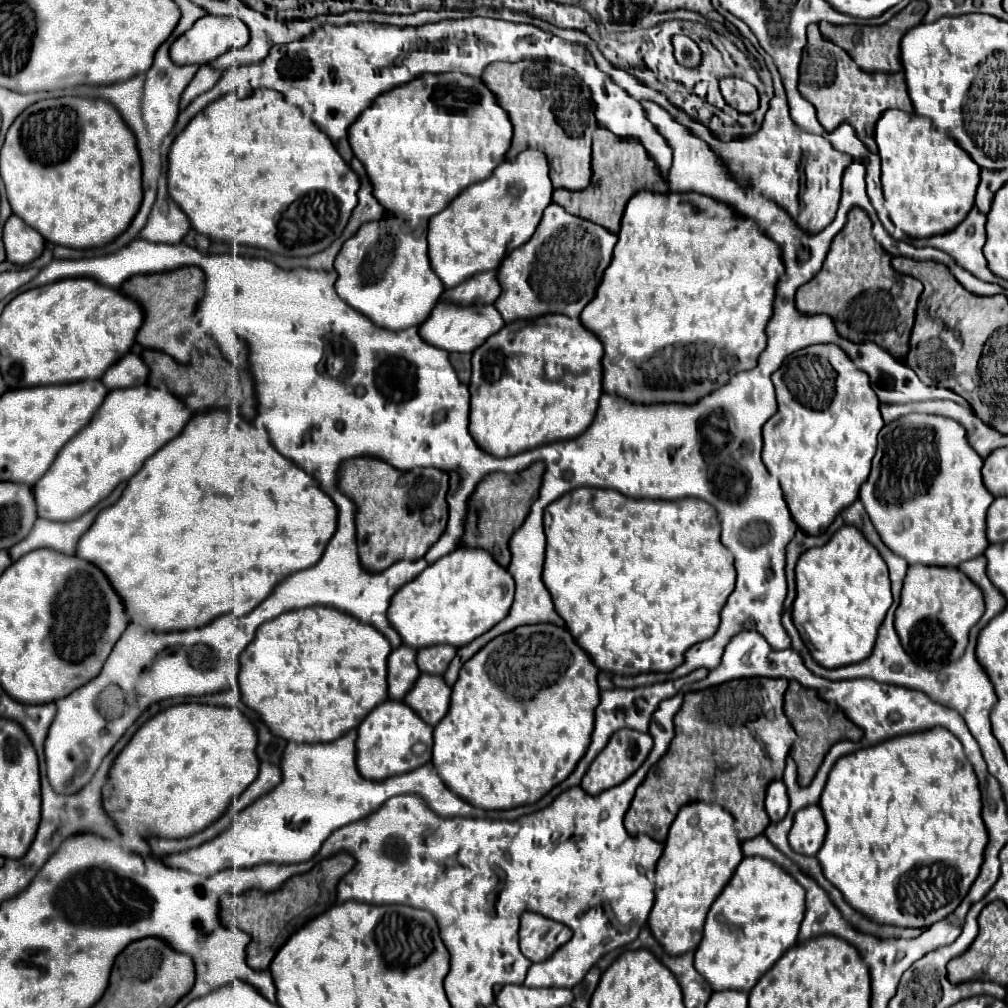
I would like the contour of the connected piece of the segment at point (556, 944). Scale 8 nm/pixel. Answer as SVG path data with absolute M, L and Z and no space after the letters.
M524 913L520 921L520 943L522 953L530 961L546 961L552 957L556 949L560 949L566 941L570 941L572 931L556 923L548 917L540 917L538 913Z

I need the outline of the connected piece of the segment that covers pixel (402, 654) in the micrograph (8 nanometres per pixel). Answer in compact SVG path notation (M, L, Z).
M402 645L394 649L388 657L388 697L390 699L404 699L404 695L416 683L420 669L416 665L416 649L408 649Z

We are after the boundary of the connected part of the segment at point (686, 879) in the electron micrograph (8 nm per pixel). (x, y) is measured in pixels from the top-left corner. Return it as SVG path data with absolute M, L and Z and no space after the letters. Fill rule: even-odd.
M694 801L680 807L656 865L656 901L648 917L654 937L668 953L680 955L698 947L706 913L742 859L736 821L724 807L712 801Z

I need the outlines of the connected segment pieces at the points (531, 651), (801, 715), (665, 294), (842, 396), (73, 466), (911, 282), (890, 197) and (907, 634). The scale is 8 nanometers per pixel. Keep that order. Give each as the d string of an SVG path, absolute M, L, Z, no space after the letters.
M536 623L536 625L522 625L512 629L510 633L504 633L496 639L492 639L486 647L482 647L470 661L466 661L460 669L460 677L456 685L452 687L452 701L446 717L434 727L434 749L432 749L432 763L442 777L442 781L456 791L462 799L468 803L480 807L480 809L514 809L518 805L530 805L538 801L542 795L546 795L552 787L556 787L560 781L564 781L578 761L584 757L590 735L594 729L594 709L600 703L600 689L598 689L598 667L592 663L590 655L584 653L584 649L574 641L570 631L566 627L558 627L554 623Z
M790 681L790 687L788 687L786 695L784 695L784 709L786 709L786 715L790 717L792 725L798 731L798 739L796 739L796 743L792 747L792 757L798 763L798 783L802 787L806 787L806 785L812 783L818 767L822 765L826 753L830 751L830 747L834 743L844 741L844 739L848 739L848 741L860 741L860 737L864 733L858 725L854 725L844 715L844 711L838 705L822 701L814 689L802 687L798 681Z
M636 193L626 207L622 217L622 229L618 233L618 243L614 247L614 257L604 273L602 285L594 301L582 311L580 319L584 327L596 333L604 343L604 391L612 395L626 397L636 403L696 403L704 395L724 387L736 373L756 367L760 353L766 349L764 329L772 317L772 301L776 299L776 283L784 275L784 263L780 257L780 247L750 219L738 215L726 203L700 193Z
M832 343L810 345L788 355L782 367L772 373L772 383L778 397L778 413L763 426L762 459L768 471L780 479L798 527L810 535L820 535L842 509L858 499L858 491L870 475L870 463L876 453L876 437L884 427L878 397L870 387L868 375L856 369L852 359Z
M140 385L140 387L132 387L132 389L110 391L106 395L102 407L92 417L92 421L62 447L62 451L58 453L52 467L34 485L38 515L42 519L50 519L50 521L72 521L72 519L78 519L80 515L88 513L94 505L98 505L102 499L106 499L118 487L118 483L128 481L144 465L144 461L148 457L152 457L168 441L178 437L190 417L192 417L192 413L182 403L182 399L172 395L168 389L154 389L150 385Z
M860 207L848 213L848 223L832 241L822 271L796 291L796 307L802 313L826 313L834 319L842 337L858 343L872 341L896 359L908 353L910 331L914 325L916 301L922 283L910 275L902 275L892 267L892 255L874 241L872 221Z
M888 109L876 123L876 143L882 157L882 189L884 189L884 207L890 213L890 219L898 229L910 237L932 237L948 233L964 221L968 211L974 205L976 189L980 183L980 167L956 145L956 141L940 133L930 119L906 113L900 109Z
M910 565L900 607L896 609L896 631L904 649L912 655L914 663L938 671L958 661L968 645L968 633L984 615L984 593L958 569L924 569Z

